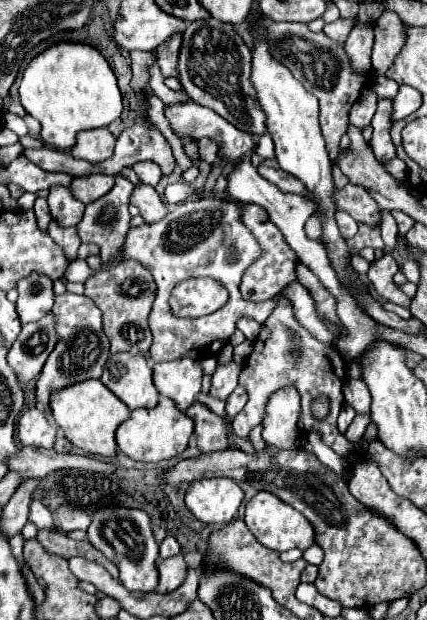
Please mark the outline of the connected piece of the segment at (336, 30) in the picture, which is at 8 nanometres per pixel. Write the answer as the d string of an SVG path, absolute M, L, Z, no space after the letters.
M337 19L335 23L325 25L323 33L327 33L327 37L335 39L335 43L343 45L343 43L347 41L347 37L349 37L349 33L351 33L351 29L353 29L353 25L355 25L355 21L353 21L353 19Z

